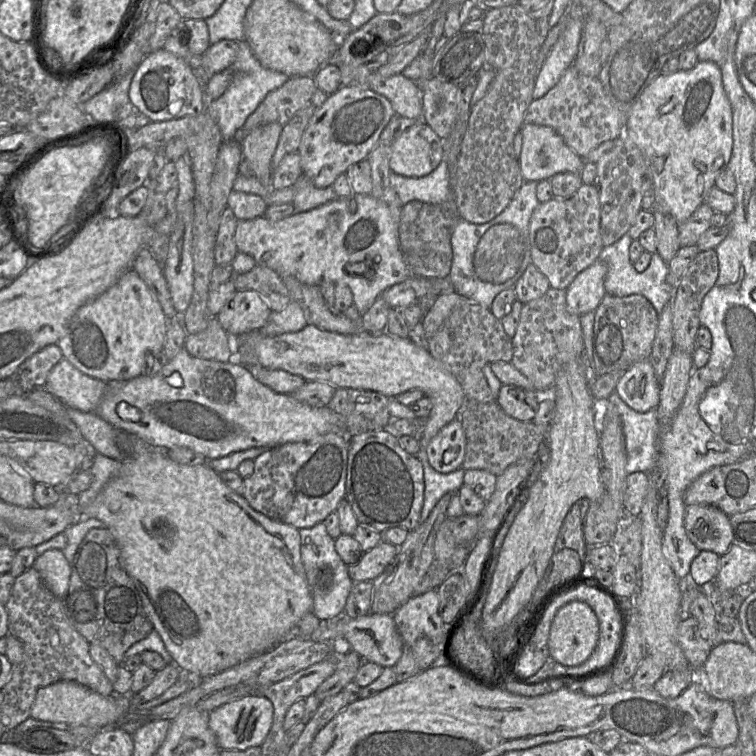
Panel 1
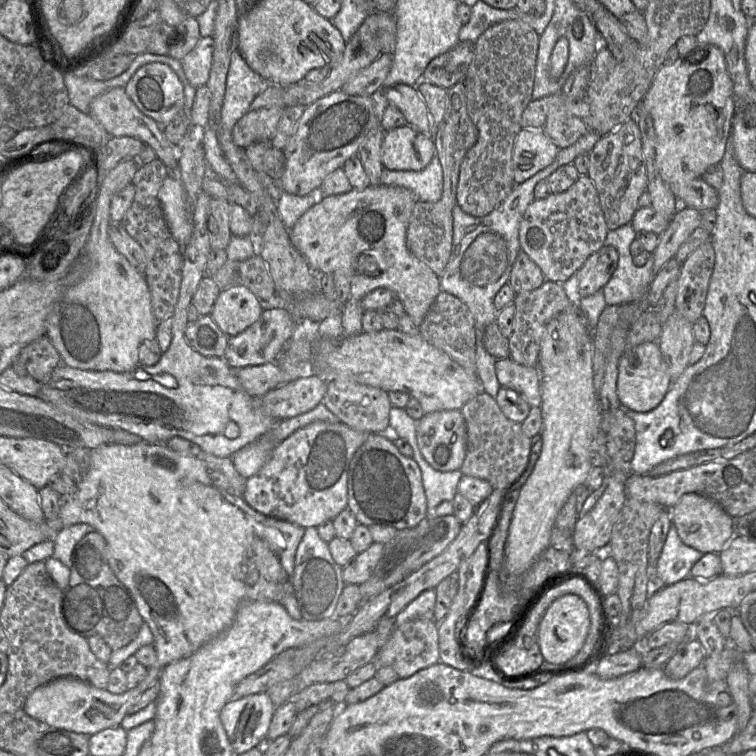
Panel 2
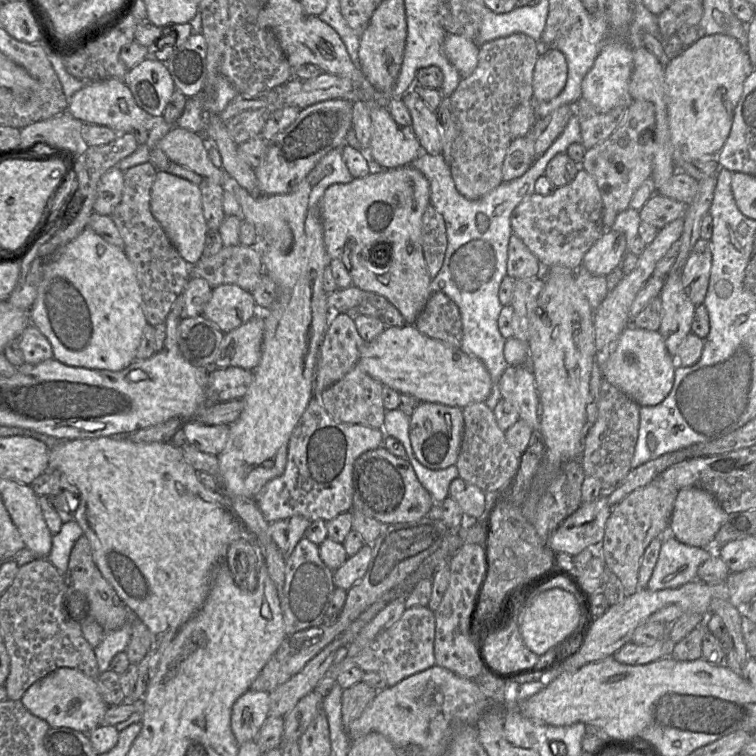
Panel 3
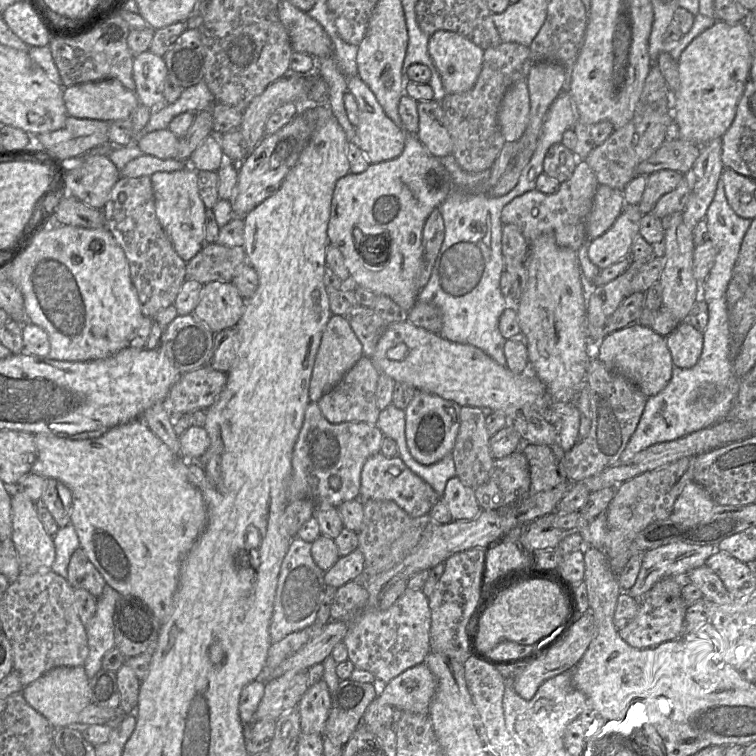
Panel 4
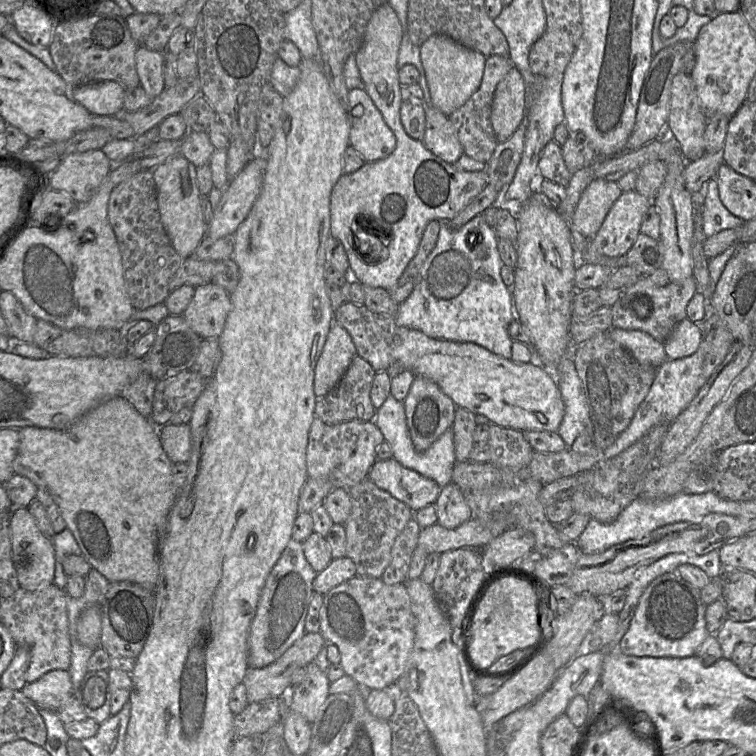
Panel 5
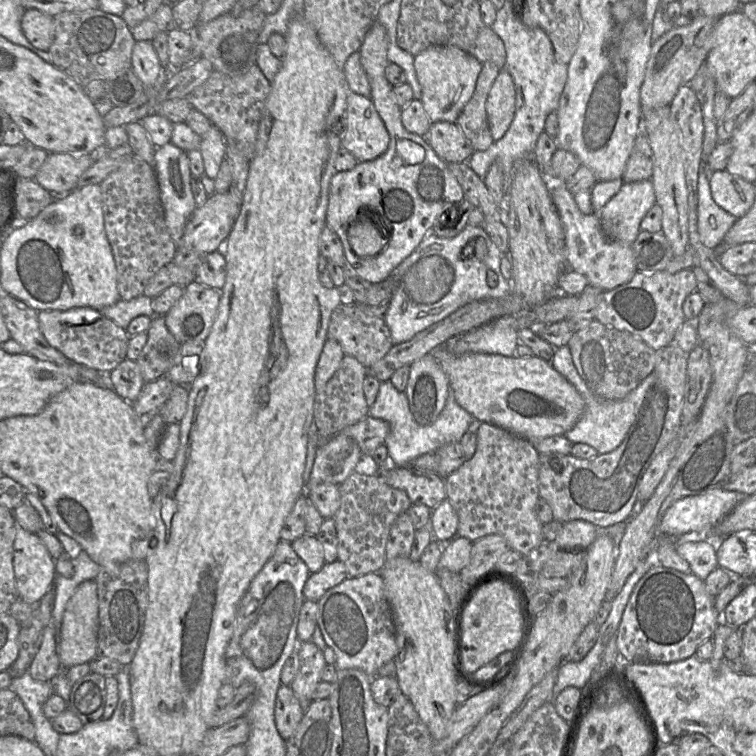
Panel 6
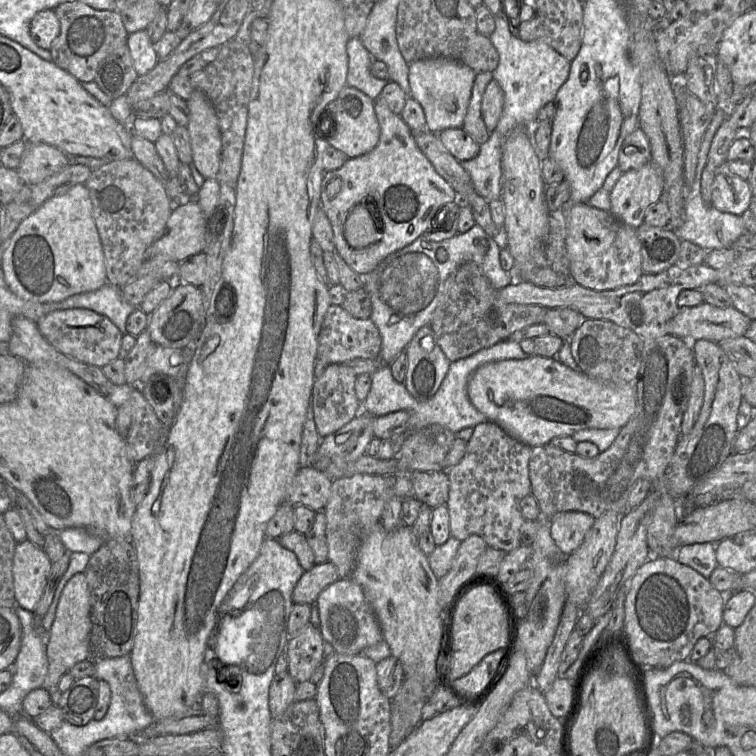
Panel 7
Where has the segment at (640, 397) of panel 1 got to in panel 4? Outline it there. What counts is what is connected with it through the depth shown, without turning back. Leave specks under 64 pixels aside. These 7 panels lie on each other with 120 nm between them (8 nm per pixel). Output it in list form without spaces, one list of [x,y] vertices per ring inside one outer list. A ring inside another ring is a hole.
[[[639,323],[605,335],[598,345],[598,357],[609,370],[623,375],[648,397],[667,386],[674,366],[666,337]]]

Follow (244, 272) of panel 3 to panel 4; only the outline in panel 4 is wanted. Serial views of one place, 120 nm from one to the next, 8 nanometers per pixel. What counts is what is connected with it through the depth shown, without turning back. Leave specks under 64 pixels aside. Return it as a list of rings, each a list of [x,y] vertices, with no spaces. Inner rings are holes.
[[[205,244],[201,251],[186,263],[185,280],[195,280],[202,285],[210,282],[231,282],[241,264],[248,264],[244,247]]]

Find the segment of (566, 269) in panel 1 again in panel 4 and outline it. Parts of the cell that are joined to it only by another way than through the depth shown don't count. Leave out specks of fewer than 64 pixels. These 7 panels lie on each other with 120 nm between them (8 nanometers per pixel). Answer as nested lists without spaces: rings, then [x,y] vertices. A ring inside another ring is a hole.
[[[579,160],[572,176],[567,181],[560,183],[557,193],[544,194],[537,190],[526,192],[513,199],[502,209],[501,221],[503,225],[515,224],[518,226],[528,243],[543,234],[552,234],[559,246],[577,252],[583,244],[588,242],[586,222],[598,185],[590,166],[585,160]]]

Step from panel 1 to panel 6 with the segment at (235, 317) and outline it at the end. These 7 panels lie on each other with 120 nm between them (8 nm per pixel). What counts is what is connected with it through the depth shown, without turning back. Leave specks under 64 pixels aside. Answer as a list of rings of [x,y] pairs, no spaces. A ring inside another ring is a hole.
[[[198,282],[184,287],[183,295],[164,315],[165,324],[174,338],[180,343],[202,342],[211,332],[217,318],[220,292]]]

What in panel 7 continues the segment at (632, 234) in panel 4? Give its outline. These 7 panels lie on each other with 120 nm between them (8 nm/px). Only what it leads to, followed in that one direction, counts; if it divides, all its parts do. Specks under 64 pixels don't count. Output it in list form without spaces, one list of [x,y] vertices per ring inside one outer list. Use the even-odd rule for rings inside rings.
[[[648,162],[638,169],[622,173],[610,192],[610,212],[623,223],[637,229],[644,223],[645,214],[650,206],[663,199],[664,179],[660,169]]]

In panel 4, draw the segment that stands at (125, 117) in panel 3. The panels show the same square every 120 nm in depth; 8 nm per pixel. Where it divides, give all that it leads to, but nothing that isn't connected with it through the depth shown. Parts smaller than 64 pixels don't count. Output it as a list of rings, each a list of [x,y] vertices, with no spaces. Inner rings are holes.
[[[117,79],[87,82],[63,88],[63,101],[69,116],[106,122],[129,119],[139,106],[135,92],[128,90]]]

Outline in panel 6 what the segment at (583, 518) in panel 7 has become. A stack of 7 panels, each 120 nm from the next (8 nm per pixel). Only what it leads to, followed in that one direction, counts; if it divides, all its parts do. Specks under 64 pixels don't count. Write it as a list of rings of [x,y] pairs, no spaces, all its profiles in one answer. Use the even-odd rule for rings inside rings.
[[[575,519],[564,522],[553,544],[562,550],[583,550],[597,536],[597,526],[591,522]]]

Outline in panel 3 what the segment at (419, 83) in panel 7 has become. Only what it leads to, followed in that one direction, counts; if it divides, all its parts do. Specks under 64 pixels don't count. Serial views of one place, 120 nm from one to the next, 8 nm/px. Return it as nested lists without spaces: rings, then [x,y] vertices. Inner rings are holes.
[[[447,33],[443,42],[443,52],[461,78],[470,76],[477,67],[479,46],[474,40]]]

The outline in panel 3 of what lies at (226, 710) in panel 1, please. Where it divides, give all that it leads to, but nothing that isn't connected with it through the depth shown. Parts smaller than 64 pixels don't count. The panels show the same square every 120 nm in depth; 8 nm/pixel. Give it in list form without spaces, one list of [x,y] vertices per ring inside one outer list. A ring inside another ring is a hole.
[[[247,690],[233,704],[231,730],[238,745],[255,740],[260,727],[268,717],[269,693]]]

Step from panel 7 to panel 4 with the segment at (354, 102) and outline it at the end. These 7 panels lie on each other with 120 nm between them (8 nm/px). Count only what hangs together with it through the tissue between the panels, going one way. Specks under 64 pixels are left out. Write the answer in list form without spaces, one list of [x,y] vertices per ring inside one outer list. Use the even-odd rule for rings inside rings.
[[[358,75],[347,78],[347,90],[355,97],[359,108],[359,121],[357,126],[355,126],[356,135],[354,137],[354,141],[348,142],[354,142],[363,151],[370,163],[380,163],[398,157],[404,150],[407,131],[404,128],[398,127],[387,116],[373,92]]]

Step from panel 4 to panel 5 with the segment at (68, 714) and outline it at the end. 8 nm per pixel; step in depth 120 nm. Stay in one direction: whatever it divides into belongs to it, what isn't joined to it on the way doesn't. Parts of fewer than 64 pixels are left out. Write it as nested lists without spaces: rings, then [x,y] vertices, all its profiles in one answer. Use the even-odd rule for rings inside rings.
[[[52,670],[33,683],[27,683],[22,693],[39,709],[58,712],[74,696],[67,670]]]

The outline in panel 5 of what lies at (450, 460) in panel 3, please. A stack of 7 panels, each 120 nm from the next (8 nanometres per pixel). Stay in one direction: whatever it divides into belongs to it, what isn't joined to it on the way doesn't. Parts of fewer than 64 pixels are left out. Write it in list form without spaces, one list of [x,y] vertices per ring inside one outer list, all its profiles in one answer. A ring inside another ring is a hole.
[[[415,375],[407,397],[404,400],[407,426],[414,448],[426,451],[448,428],[452,427],[457,406],[439,386],[422,375]]]

